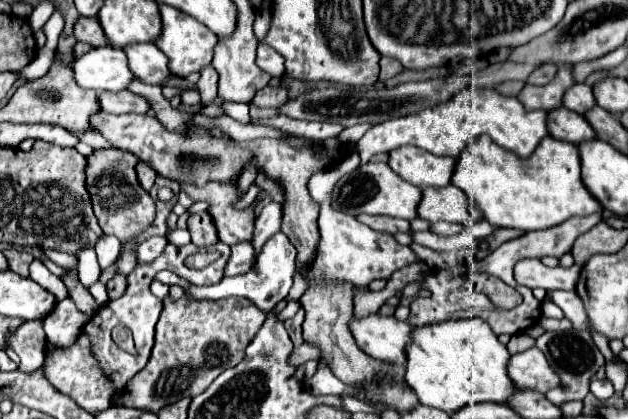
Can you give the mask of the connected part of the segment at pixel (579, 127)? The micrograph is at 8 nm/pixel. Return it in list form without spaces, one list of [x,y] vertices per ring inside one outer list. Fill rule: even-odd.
[[[557,108],[555,112],[549,112],[547,124],[549,124],[547,130],[553,138],[565,140],[571,144],[581,144],[581,142],[597,138],[591,124],[587,124],[587,120],[581,114],[571,112],[567,108]]]

